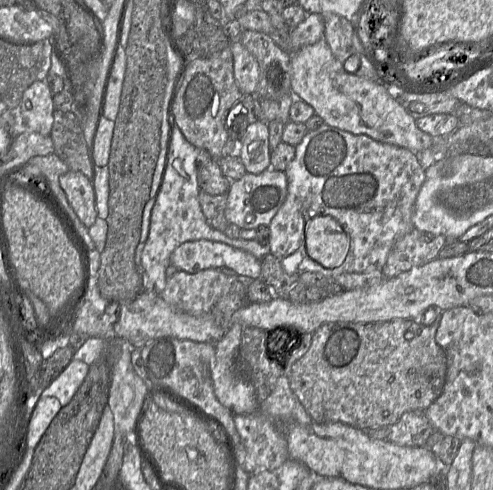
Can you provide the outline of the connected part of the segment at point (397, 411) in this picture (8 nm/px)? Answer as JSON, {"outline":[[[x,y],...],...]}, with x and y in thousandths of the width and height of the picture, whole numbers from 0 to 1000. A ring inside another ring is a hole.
{"outline":[[[886,633],[884,653],[872,663],[824,651],[651,663],[635,680],[625,716],[590,749],[590,796],[635,861],[649,865],[690,861],[746,878],[755,871],[793,871],[824,841],[862,841],[897,804],[905,780],[905,722],[882,694],[895,639],[897,633]]]}

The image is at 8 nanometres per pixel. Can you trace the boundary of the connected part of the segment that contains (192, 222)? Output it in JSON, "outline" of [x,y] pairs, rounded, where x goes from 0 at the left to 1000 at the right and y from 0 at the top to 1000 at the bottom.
{"outline":[[[353,237],[351,251],[347,249],[347,269],[341,296],[339,333],[333,349],[331,367],[306,431],[302,480],[286,518],[286,539],[296,559],[296,590],[310,592],[318,598],[329,598],[333,592],[339,565],[337,549],[347,539],[345,520],[373,494],[398,490],[424,490],[432,494],[454,496],[465,502],[483,506],[491,512],[511,518],[517,527],[529,531],[535,522],[548,516],[542,502],[531,502],[519,490],[493,490],[489,486],[469,488],[452,473],[430,465],[418,451],[404,414],[406,384],[402,376],[402,353],[398,343],[398,322],[402,304],[379,288],[365,261],[355,253]]]}

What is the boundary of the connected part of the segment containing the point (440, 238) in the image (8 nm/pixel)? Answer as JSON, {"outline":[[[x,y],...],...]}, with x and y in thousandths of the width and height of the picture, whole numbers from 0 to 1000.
{"outline":[[[840,467],[811,486],[789,514],[773,549],[779,567],[797,567],[888,527],[890,514],[907,494],[899,480],[878,480]]]}

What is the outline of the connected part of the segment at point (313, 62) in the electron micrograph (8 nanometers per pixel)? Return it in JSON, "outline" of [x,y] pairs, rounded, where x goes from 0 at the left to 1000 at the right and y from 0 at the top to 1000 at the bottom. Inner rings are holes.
{"outline":[[[657,76],[588,110],[590,186],[600,202],[631,214],[659,253],[720,276],[744,276],[840,312],[880,296],[884,284],[848,261],[844,243],[805,206],[803,190],[791,176],[702,147]]]}

